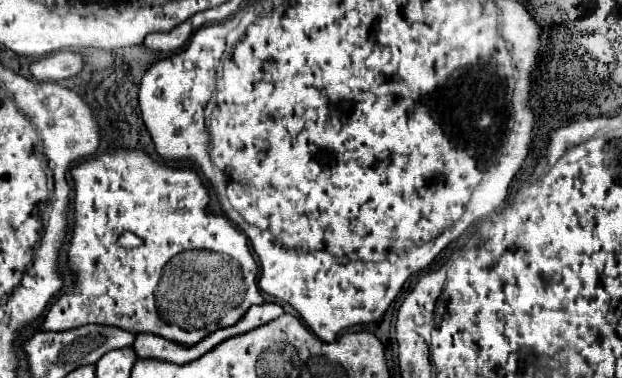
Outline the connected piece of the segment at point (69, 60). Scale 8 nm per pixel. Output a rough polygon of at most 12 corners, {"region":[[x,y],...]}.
{"region":[[77,52],[49,54],[29,66],[39,82],[59,82],[83,68]]}

